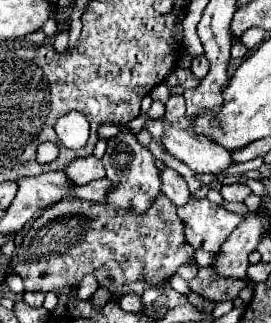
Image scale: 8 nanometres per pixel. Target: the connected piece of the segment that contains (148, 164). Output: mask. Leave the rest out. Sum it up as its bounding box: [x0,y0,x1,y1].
[101,134,161,214]

